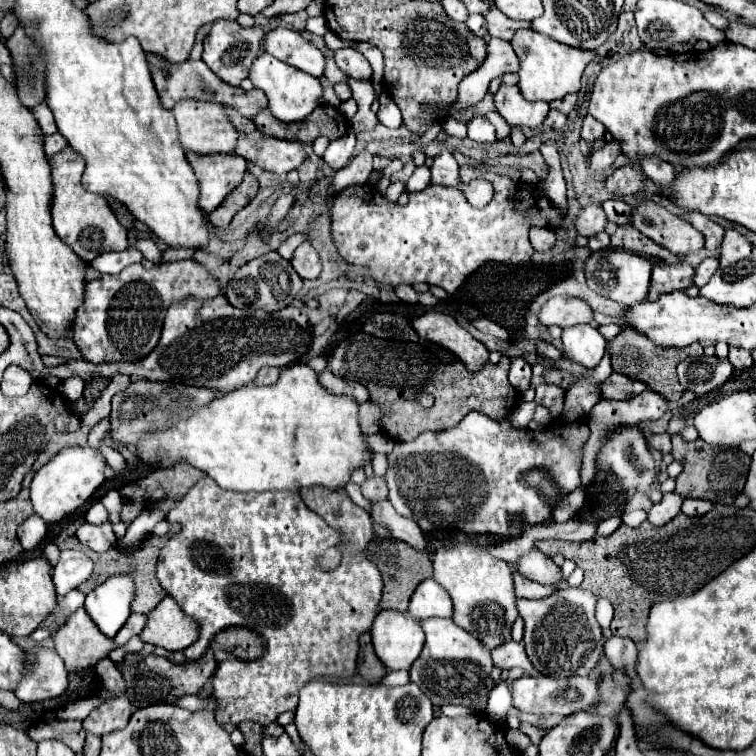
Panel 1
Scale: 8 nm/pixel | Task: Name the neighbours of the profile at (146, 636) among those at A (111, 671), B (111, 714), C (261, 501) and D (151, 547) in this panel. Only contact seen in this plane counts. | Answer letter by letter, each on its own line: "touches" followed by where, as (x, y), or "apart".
A: apart
B: apart
C: touches (186, 616)
D: touches (156, 605)

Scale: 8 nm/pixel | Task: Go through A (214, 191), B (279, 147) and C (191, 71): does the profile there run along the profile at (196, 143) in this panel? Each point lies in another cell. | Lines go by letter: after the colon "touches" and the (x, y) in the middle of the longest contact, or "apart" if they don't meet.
A: touches (208, 153)
B: touches (236, 142)
C: touches (197, 100)

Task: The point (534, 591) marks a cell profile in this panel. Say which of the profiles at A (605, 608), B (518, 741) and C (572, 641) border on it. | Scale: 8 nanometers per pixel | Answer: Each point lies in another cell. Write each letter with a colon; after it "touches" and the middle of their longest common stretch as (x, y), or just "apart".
A: apart
B: apart
C: touches (537, 598)

